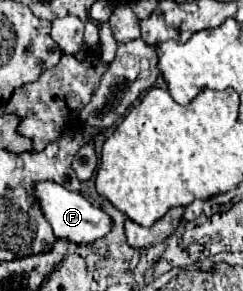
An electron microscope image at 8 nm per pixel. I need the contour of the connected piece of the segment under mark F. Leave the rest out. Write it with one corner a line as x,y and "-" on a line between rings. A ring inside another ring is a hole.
44,181
44,183
38,183
34,187
34,195
40,201
42,211
48,217
48,221
52,223
54,235
58,239
68,239
70,243
76,243
76,245
90,245
96,239
102,239
102,237
106,237
112,231
112,219
108,217
108,213
102,211
100,207
92,205
80,193
68,191
62,185
58,185
58,183

